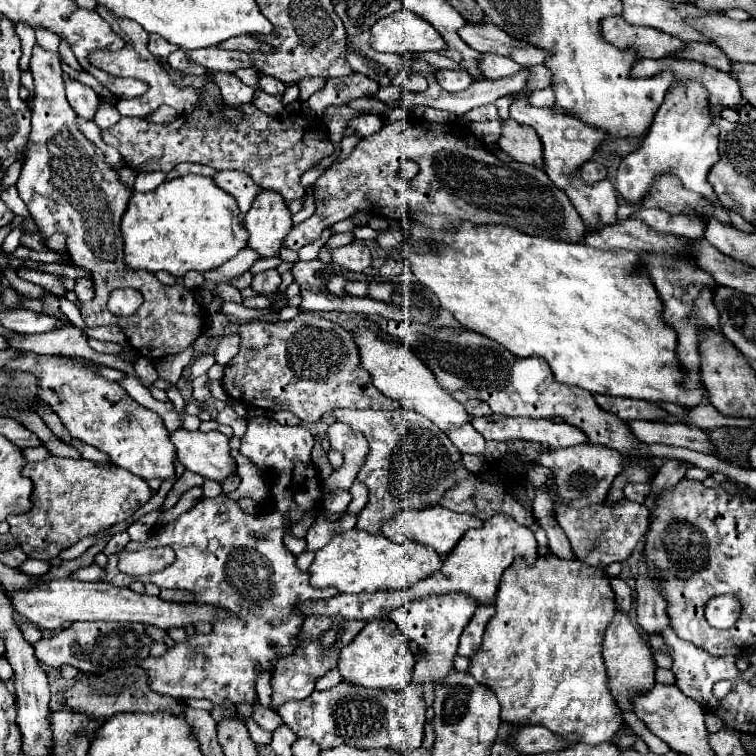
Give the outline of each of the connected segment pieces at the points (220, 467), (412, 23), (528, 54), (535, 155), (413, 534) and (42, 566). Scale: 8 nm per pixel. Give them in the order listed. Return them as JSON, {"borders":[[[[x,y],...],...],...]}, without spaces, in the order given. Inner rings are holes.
{"borders":[[[[183,427],[169,433],[177,449],[179,463],[207,479],[223,481],[235,471],[235,461],[229,453],[229,437],[221,431],[187,431]]],[[[405,7],[389,17],[379,19],[371,27],[370,44],[378,52],[417,53],[443,51],[447,45],[443,37],[421,17]]],[[[467,23],[463,29],[459,29],[459,37],[479,53],[497,53],[527,67],[545,63],[545,59],[551,57],[551,51],[541,51],[541,47],[523,43],[491,23],[485,25]]],[[[513,119],[503,121],[503,133],[501,139],[497,141],[497,145],[515,161],[519,163],[527,163],[533,167],[543,169],[543,143],[539,139],[539,135],[535,133],[535,129],[531,129],[529,125],[521,125],[515,123]]],[[[429,507],[429,509],[421,509],[421,511],[415,511],[415,509],[409,509],[409,511],[403,511],[399,513],[393,521],[387,521],[383,525],[383,535],[395,543],[403,543],[405,539],[411,539],[415,543],[421,543],[421,545],[427,545],[431,549],[437,551],[437,555],[445,557],[453,551],[453,547],[457,545],[457,541],[463,537],[463,533],[467,529],[479,529],[483,527],[483,521],[473,517],[473,515],[467,515],[467,513],[455,513],[451,509],[445,509],[445,507]]],[[[27,558],[23,565],[17,569],[31,576],[41,576],[49,571],[49,561]]]]}

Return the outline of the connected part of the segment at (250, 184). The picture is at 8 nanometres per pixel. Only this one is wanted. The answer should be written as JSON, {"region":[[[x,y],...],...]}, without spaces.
{"region":[[[219,171],[213,179],[223,191],[235,197],[239,211],[245,215],[255,201],[255,197],[263,191],[247,173],[243,171]]]}

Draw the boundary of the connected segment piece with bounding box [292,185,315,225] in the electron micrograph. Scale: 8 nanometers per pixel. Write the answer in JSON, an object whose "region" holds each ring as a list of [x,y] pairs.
{"region":[[[310,185],[306,189],[306,199],[304,202],[303,209],[298,213],[296,213],[295,215],[293,215],[292,217],[293,225],[297,225],[305,221],[315,212],[315,204],[314,204],[315,201],[313,193],[314,193],[313,185]]]}

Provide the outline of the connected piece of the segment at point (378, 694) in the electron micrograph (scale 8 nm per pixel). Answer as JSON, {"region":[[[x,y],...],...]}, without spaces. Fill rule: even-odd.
{"region":[[[341,681],[333,689],[313,691],[307,699],[281,705],[279,715],[297,737],[309,737],[321,749],[351,745],[357,749],[381,747],[403,753],[419,749],[423,743],[425,701],[423,691],[413,683],[409,683],[403,691],[367,691],[365,687]]]}

